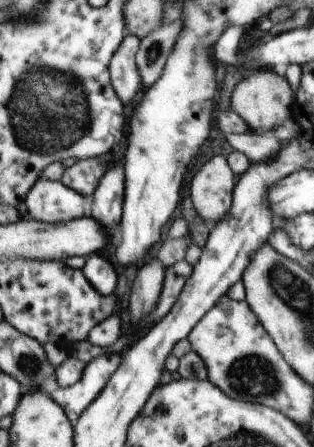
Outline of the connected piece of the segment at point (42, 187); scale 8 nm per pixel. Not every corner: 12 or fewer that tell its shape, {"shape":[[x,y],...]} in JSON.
{"shape":[[40,179],[29,217],[49,224],[87,216],[87,196],[64,181]]}

